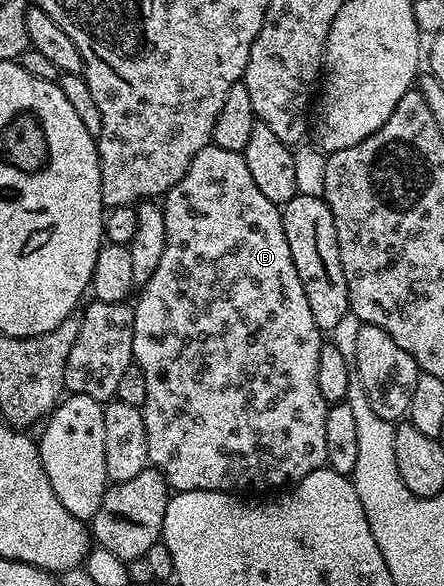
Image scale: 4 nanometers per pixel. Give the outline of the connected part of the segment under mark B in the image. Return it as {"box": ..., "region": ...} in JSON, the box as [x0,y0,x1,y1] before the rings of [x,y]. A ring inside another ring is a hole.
{"box":[133,146,327,493],"region":[[[215,146],[204,147],[187,169],[187,173],[176,185],[164,196],[163,206],[165,209],[165,224],[167,225],[167,245],[163,249],[163,257],[159,261],[159,269],[140,288],[136,296],[137,303],[133,307],[133,361],[147,381],[147,397],[145,406],[141,408],[141,416],[147,429],[147,453],[149,463],[161,472],[165,482],[174,492],[178,491],[227,491],[230,493],[249,493],[245,491],[265,491],[268,487],[273,489],[285,489],[297,483],[307,473],[326,466],[327,463],[327,417],[325,416],[327,404],[323,393],[319,393],[319,353],[323,342],[323,332],[315,325],[315,317],[311,317],[311,309],[307,306],[307,293],[303,293],[303,281],[299,281],[299,273],[295,273],[295,265],[291,261],[291,245],[287,245],[287,233],[283,233],[283,221],[281,220],[281,207],[276,203],[267,201],[267,196],[257,188],[255,180],[251,178],[251,169],[247,169],[247,161],[244,154],[239,151],[228,151]]]}

